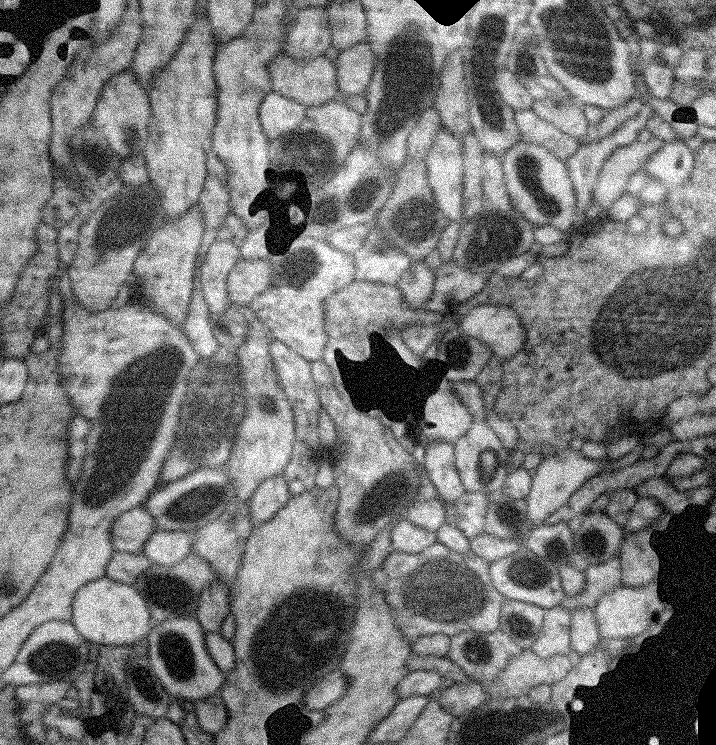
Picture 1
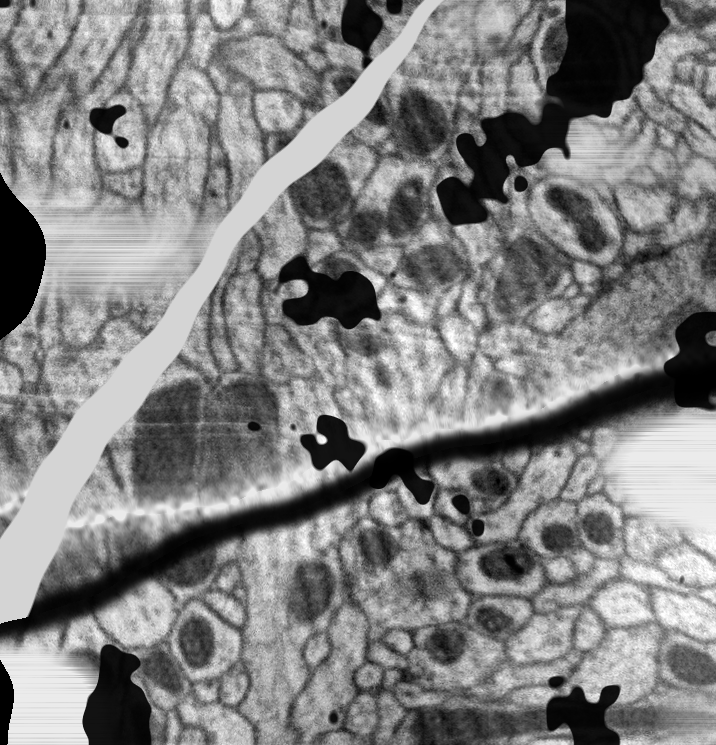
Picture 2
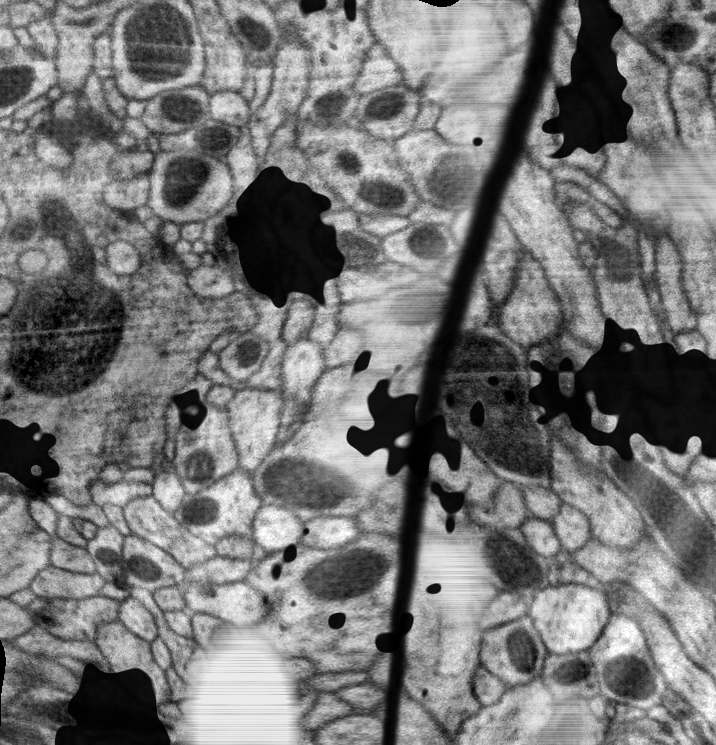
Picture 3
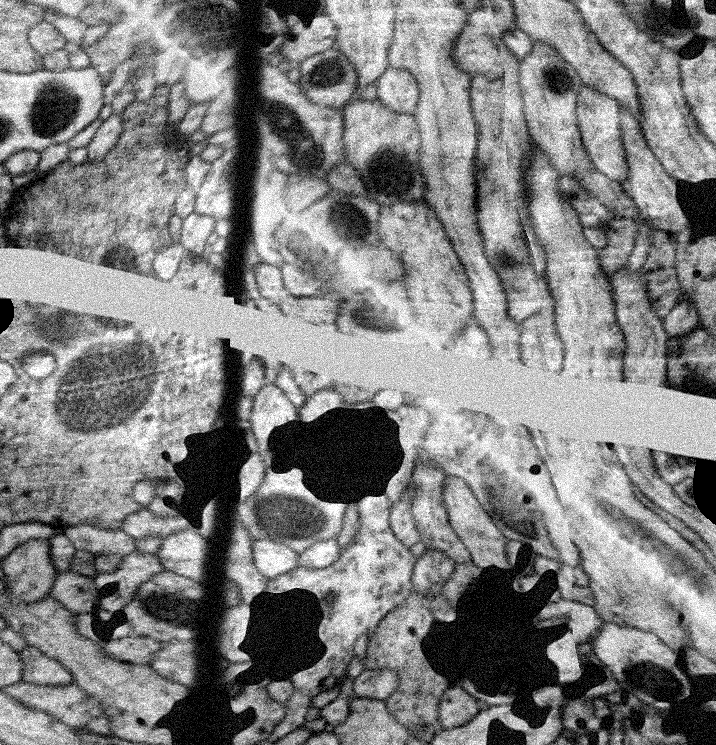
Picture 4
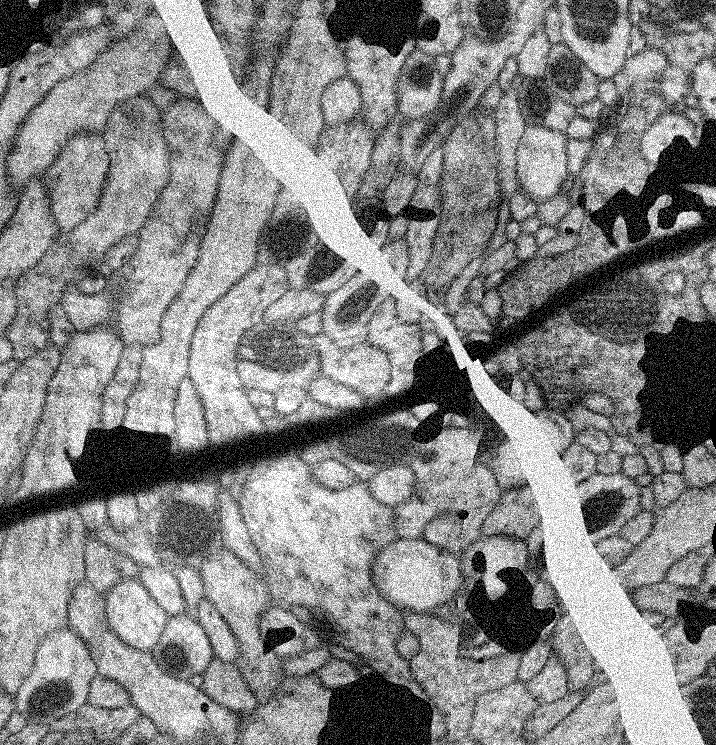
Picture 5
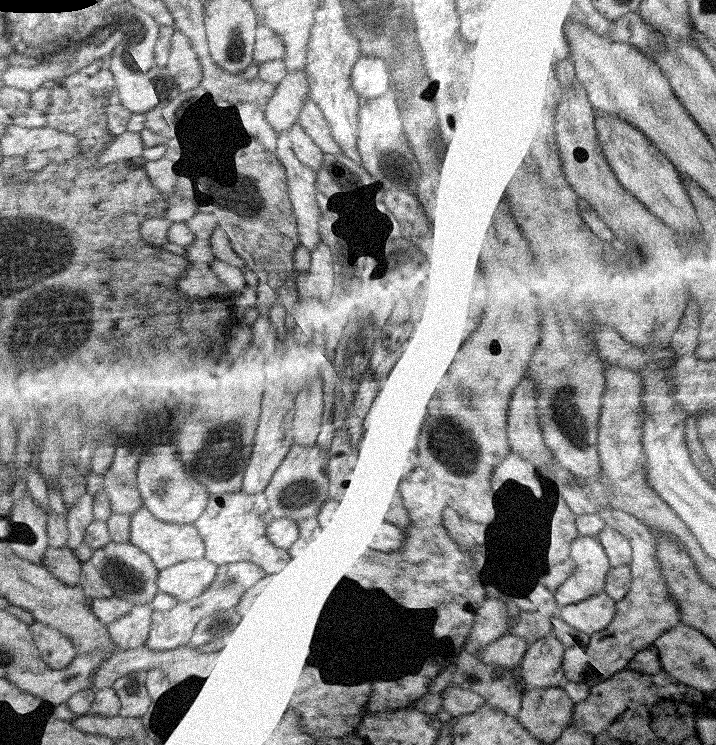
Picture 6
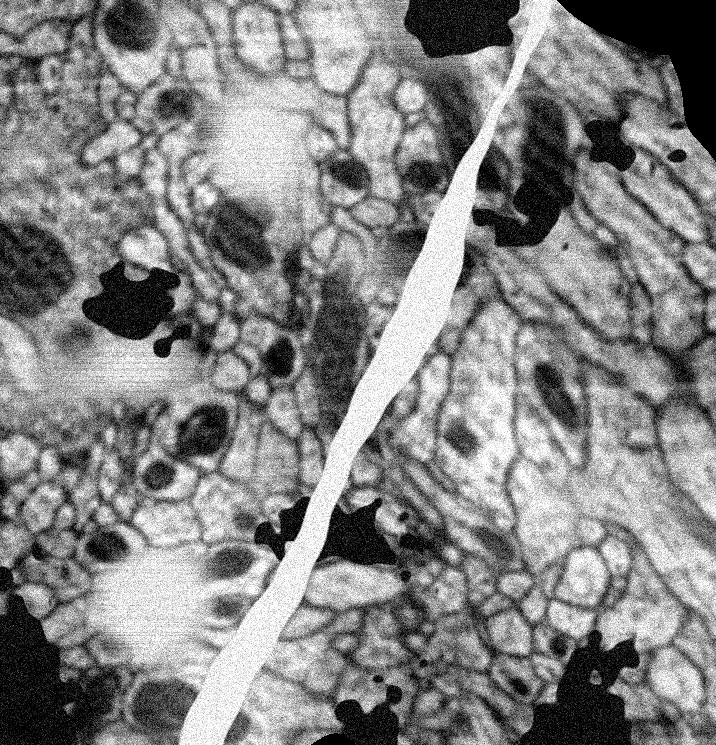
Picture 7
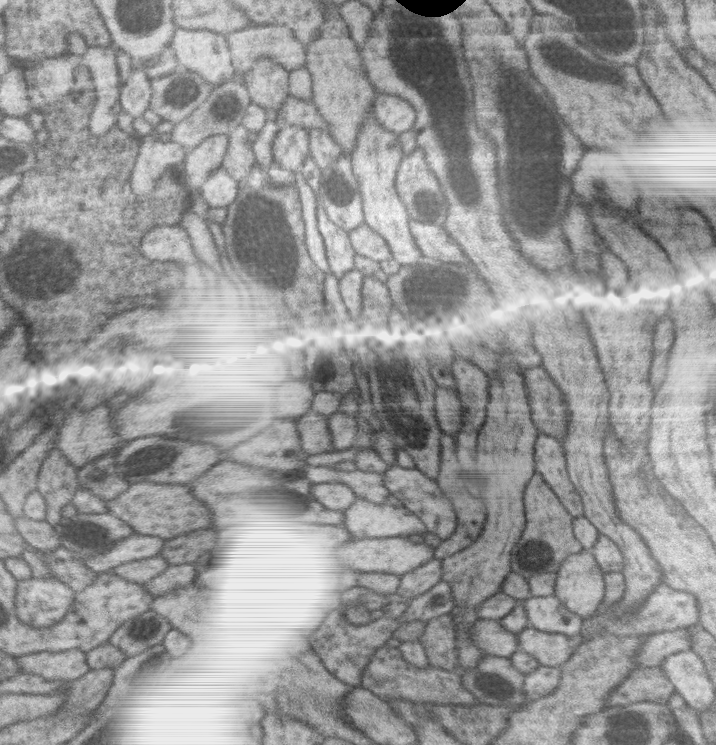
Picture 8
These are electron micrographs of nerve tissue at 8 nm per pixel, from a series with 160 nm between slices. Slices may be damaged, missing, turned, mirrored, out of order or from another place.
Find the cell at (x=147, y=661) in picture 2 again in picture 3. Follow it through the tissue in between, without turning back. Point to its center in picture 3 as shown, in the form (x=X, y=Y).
(x=566, y=676)

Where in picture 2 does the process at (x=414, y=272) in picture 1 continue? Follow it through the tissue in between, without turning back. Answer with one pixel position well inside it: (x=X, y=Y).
(x=462, y=340)

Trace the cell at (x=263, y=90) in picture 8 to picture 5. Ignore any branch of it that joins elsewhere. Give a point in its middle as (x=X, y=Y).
(x=493, y=0)

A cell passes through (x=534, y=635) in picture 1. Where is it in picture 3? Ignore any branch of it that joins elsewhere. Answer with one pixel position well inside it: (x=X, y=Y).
(x=211, y=635)

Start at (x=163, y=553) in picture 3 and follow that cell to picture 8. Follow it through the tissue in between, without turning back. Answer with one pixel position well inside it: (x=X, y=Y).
(x=86, y=535)

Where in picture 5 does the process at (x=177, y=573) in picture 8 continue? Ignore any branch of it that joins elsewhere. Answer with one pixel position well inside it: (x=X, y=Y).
(x=608, y=553)

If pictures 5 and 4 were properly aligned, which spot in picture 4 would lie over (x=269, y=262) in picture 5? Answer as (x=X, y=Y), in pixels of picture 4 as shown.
(x=406, y=207)

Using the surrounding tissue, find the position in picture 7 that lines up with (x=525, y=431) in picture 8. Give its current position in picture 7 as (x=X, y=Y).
(x=509, y=416)

